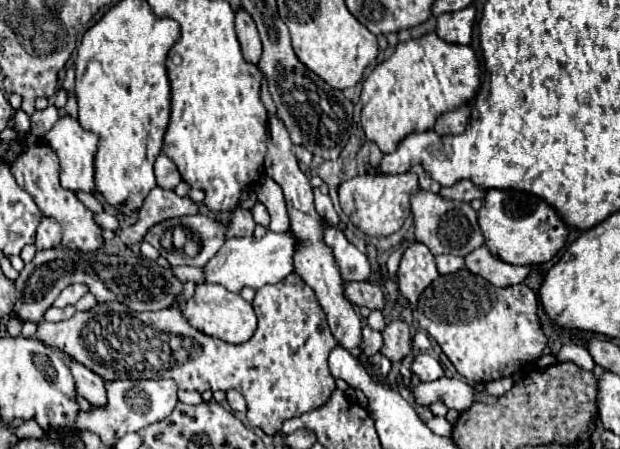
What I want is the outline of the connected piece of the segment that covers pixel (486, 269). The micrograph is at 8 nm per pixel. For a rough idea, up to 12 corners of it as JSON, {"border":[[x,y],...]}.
{"border":[[486,246],[466,256],[466,268],[498,288],[520,284],[528,266],[508,264]]}

